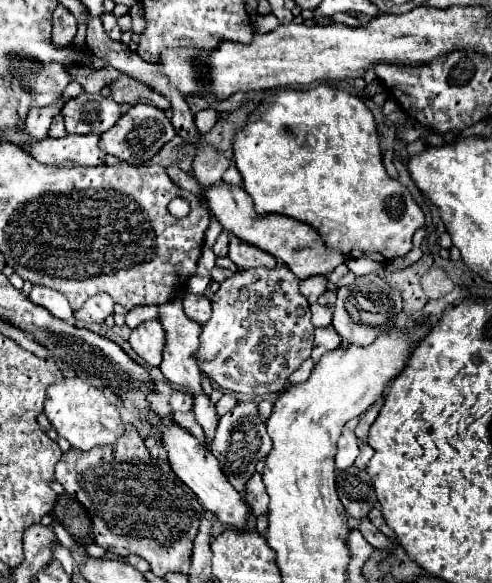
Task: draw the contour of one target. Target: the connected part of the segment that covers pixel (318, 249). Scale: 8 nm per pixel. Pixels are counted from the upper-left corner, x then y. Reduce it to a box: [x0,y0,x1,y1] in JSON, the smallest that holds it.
[202,183,344,279]

